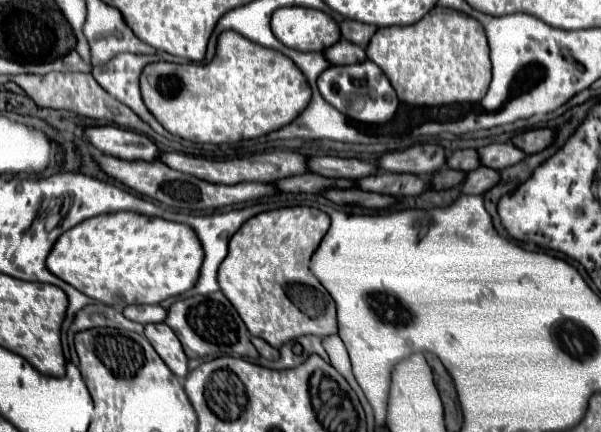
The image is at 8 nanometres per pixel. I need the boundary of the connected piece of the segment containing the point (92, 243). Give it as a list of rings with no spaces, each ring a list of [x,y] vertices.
[[[120,211],[80,221],[80,225],[64,231],[50,249],[46,267],[86,297],[120,311],[132,303],[156,305],[192,289],[202,257],[200,241],[188,225]]]

